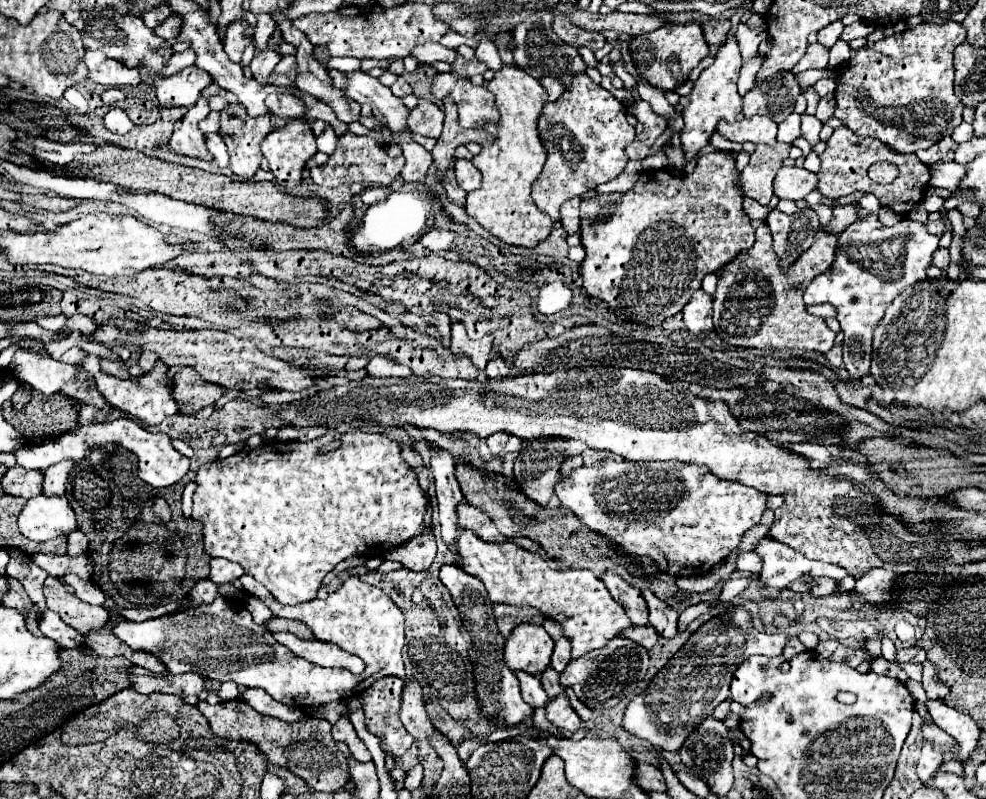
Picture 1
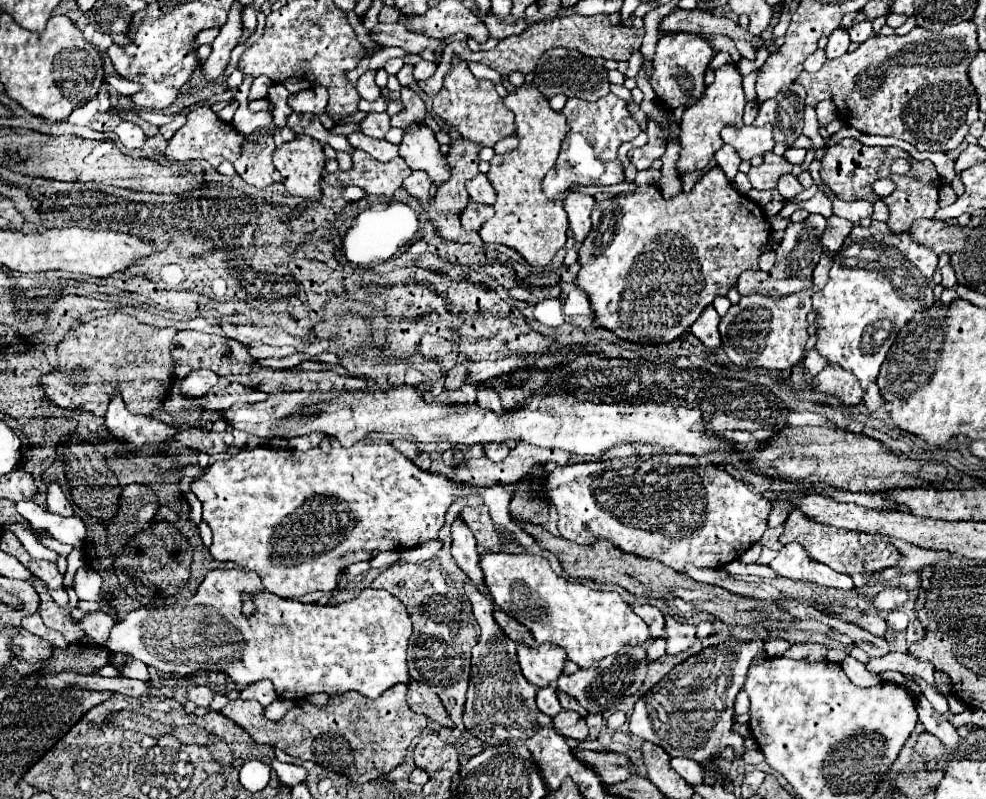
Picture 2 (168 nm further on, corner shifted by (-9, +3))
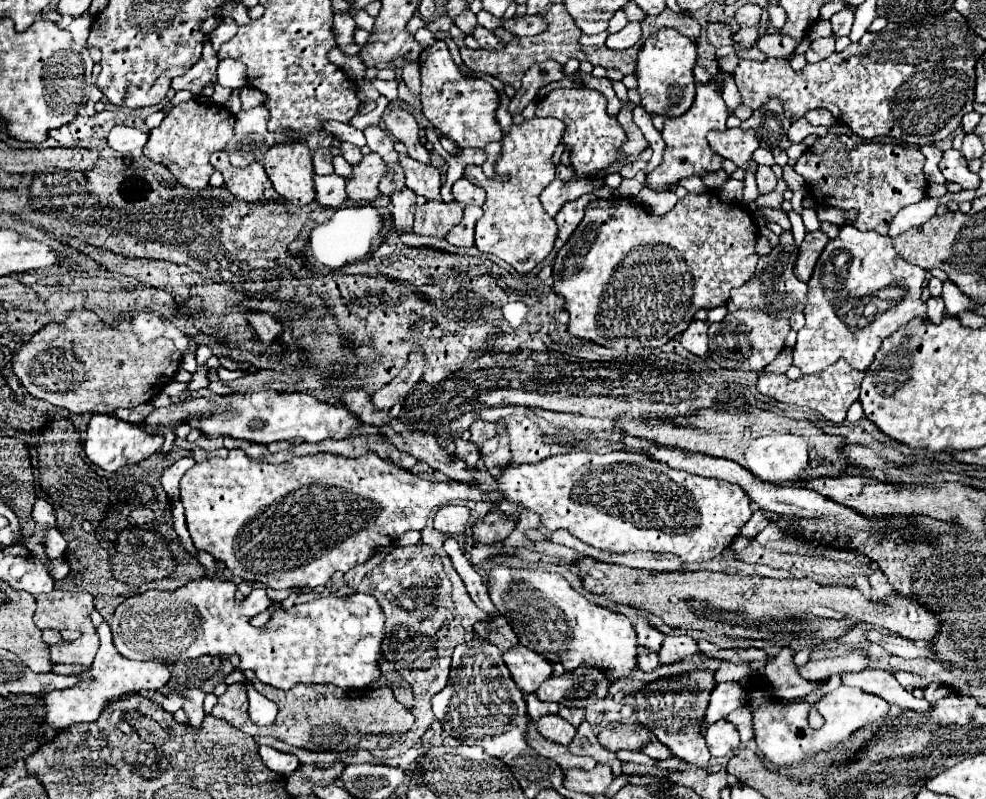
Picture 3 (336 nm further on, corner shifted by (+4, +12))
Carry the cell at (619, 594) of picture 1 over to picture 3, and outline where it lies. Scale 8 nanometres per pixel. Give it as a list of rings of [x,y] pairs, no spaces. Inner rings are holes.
[[[643,616],[637,618],[635,632],[637,632],[637,644],[639,646],[647,646],[647,648],[659,652],[659,648],[663,644],[663,634],[647,618],[643,618]]]

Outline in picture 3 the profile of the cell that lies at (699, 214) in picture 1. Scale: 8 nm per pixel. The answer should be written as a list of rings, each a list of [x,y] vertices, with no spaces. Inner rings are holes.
[[[705,190],[701,194],[687,194],[685,198],[681,198],[667,214],[663,216],[655,216],[649,214],[643,206],[637,206],[625,198],[611,198],[611,200],[593,200],[587,208],[585,208],[585,218],[581,220],[581,224],[577,226],[577,230],[571,234],[571,238],[565,242],[565,246],[557,252],[557,258],[553,262],[553,290],[565,298],[565,308],[569,312],[569,332],[577,338],[585,338],[585,340],[593,340],[597,344],[615,348],[619,354],[633,354],[639,348],[659,348],[663,346],[667,340],[675,338],[677,334],[681,334],[685,330],[685,326],[693,320],[695,312],[699,308],[715,308],[719,304],[723,304],[729,298],[731,288],[743,286],[743,282],[747,282],[751,278],[751,274],[755,272],[755,264],[759,260],[759,256],[755,254],[755,238],[757,238],[757,224],[751,218],[751,214],[735,202],[723,202],[717,192],[713,190]]]

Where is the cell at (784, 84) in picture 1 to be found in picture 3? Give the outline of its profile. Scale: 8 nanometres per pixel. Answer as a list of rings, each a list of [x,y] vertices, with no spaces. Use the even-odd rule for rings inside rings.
[[[769,98],[769,102],[763,104],[759,110],[755,110],[749,120],[741,122],[741,128],[755,130],[761,148],[769,148],[769,150],[773,148],[787,150],[791,146],[787,138],[789,126],[791,122],[785,118],[783,104],[779,98]]]

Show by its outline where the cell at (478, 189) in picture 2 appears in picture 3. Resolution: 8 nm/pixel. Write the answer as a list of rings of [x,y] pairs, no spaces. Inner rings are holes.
[[[459,178],[455,184],[453,184],[453,198],[459,200],[461,204],[477,204],[481,206],[485,202],[485,190],[475,186],[473,182],[469,182],[467,178]]]

